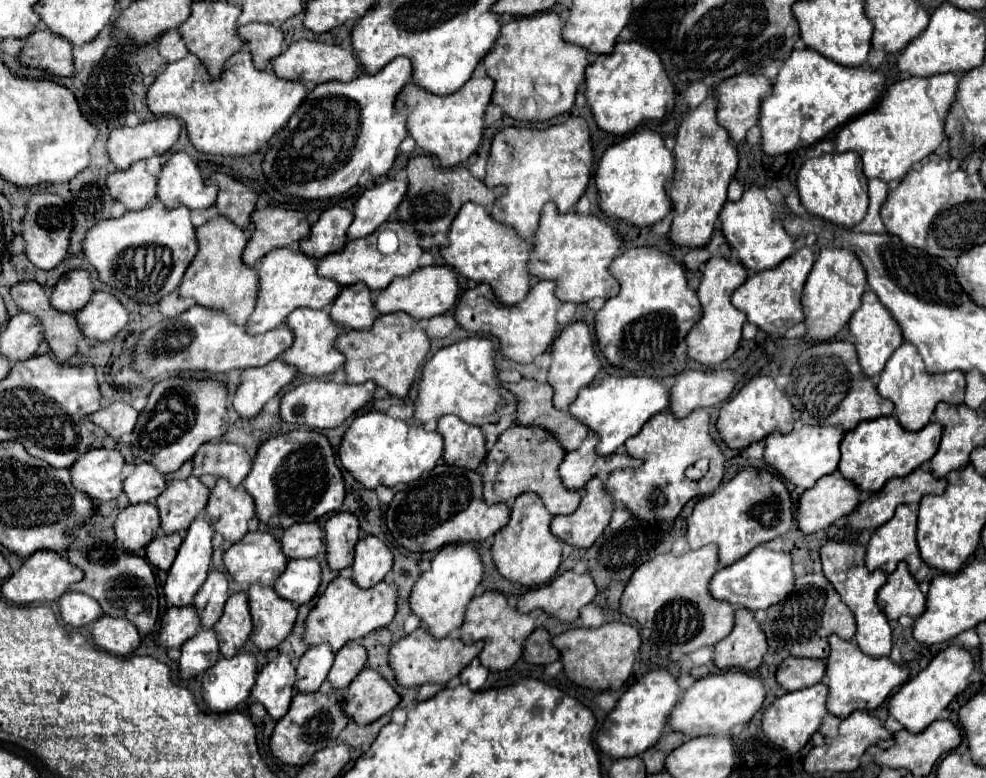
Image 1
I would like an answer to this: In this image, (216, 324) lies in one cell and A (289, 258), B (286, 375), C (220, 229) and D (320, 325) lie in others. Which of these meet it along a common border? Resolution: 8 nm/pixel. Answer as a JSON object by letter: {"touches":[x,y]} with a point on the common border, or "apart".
{"A":{"touches":[261,333]},"B":{"touches":[260,365]},"C":{"touches":[220,311]},"D":{"touches":[292,338]}}

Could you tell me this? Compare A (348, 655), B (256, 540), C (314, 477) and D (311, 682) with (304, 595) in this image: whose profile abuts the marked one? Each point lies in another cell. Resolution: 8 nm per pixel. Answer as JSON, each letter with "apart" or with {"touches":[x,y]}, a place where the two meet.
{"A":"apart","B":{"touches":[281,573]},"C":"apart","D":"apart"}

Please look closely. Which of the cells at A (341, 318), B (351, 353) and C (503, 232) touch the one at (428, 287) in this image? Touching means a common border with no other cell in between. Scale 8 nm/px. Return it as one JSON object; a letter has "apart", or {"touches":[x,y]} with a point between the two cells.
{"A":{"touches":[374,306]},"B":{"touches":[400,312]},"C":{"touches":[451,268]}}

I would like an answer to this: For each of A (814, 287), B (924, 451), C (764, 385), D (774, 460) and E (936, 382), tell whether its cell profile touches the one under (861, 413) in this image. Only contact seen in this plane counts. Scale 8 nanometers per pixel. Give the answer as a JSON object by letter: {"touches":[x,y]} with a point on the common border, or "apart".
{"A":{"touches":[822,341]},"B":{"touches":[868,419]},"C":{"touches":[789,400]},"D":{"touches":[820,425]},"E":{"touches":[884,397]}}

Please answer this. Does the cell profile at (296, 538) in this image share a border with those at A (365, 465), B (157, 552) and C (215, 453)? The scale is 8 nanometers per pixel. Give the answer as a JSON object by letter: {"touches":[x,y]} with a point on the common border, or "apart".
{"A":"apart","B":"apart","C":"apart"}

